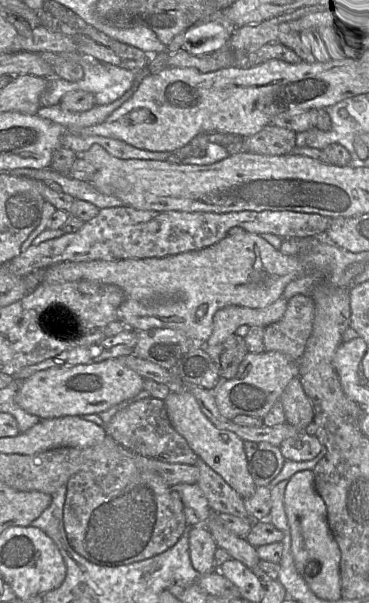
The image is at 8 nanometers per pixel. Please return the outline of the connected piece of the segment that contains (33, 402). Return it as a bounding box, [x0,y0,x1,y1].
[16,358,144,419]

